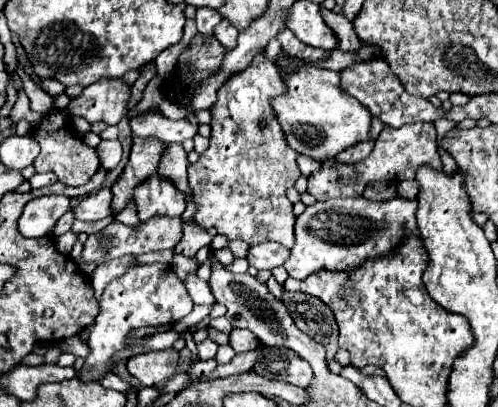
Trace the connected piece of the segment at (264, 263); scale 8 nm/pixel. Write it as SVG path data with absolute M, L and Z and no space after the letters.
M263 242L259 246L251 246L247 260L257 270L273 270L283 266L285 260L291 256L291 250L283 248L279 242Z

